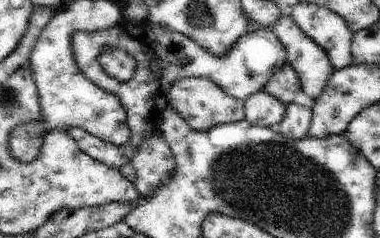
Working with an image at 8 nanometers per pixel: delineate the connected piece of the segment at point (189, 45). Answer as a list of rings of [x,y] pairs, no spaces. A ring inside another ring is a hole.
[[[149,18],[138,25],[132,25],[123,20],[120,25],[110,27],[106,31],[94,31],[94,33],[74,33],[72,35],[72,51],[80,71],[100,89],[112,93],[118,97],[120,105],[126,112],[127,125],[130,129],[130,141],[122,147],[113,143],[97,141],[94,135],[80,127],[72,127],[67,132],[76,142],[78,149],[86,155],[90,155],[94,161],[104,163],[110,169],[119,171],[122,166],[132,163],[138,149],[146,139],[161,131],[164,110],[168,105],[168,92],[174,81],[182,78],[208,78],[211,82],[218,83],[222,91],[226,91],[230,97],[244,101],[254,92],[258,92],[268,83],[274,73],[280,69],[286,61],[286,49],[282,47],[280,39],[273,30],[267,28],[253,32],[244,32],[242,37],[230,47],[226,55],[212,55],[202,49],[198,43],[188,39],[182,33],[170,31],[168,28],[152,27]],[[104,47],[110,49],[124,49],[136,61],[136,75],[130,81],[120,81],[116,77],[110,77],[106,69],[102,69],[98,58],[102,55]]]

